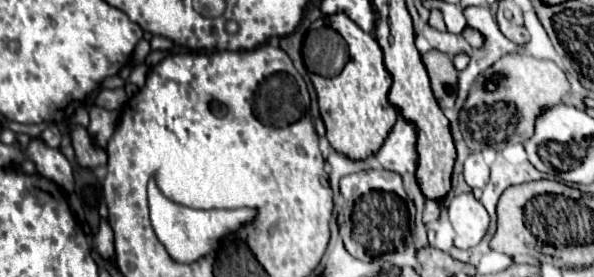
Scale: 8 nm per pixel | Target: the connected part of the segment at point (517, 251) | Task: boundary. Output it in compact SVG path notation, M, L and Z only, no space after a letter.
M531 181L531 183L521 183L521 185L511 185L509 189L505 189L505 193L501 195L501 199L499 199L499 205L497 205L497 217L499 217L499 221L497 221L497 233L495 233L495 237L491 239L491 249L495 249L495 251L499 251L499 253L505 253L505 255L509 255L509 257L525 257L525 255L551 255L551 257L559 257L561 253L559 251L555 251L555 249L551 249L551 247L545 247L545 245L541 245L537 239L535 239L535 235L525 227L525 223L523 223L523 209L525 209L525 205L533 199L533 197L537 197L537 195L565 195L565 197L569 197L569 193L577 193L577 189L573 189L573 187L567 187L567 185L563 185L563 183L557 183L557 181Z

